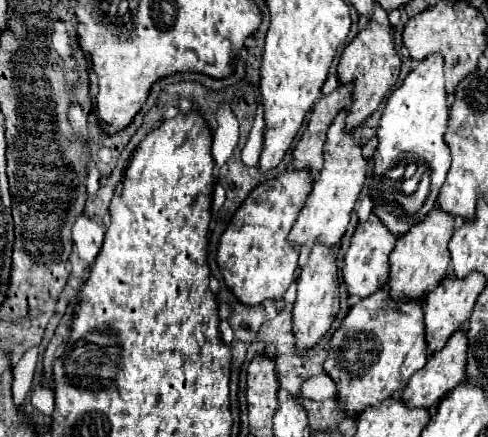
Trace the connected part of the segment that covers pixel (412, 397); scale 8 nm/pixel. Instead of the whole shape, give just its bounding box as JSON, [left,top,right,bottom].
[401,330,467,410]

